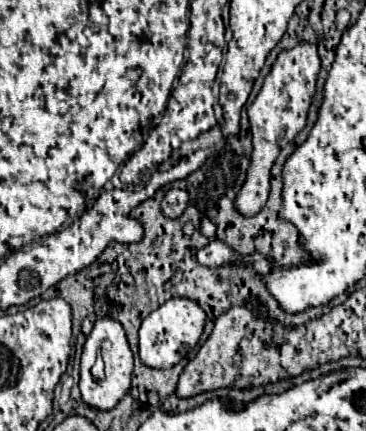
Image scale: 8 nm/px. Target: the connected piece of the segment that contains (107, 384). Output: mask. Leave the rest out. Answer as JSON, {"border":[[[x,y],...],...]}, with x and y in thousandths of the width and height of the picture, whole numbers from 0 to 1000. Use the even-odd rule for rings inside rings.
{"border":[[[301,733],[273,738],[257,752],[251,775],[235,784],[230,817],[224,817],[224,845],[219,845],[219,914],[224,914],[224,933],[240,937],[246,947],[262,947],[262,951],[279,951],[279,956],[306,951],[333,928],[333,919],[355,905],[361,840],[366,840],[361,812],[350,803],[344,770],[339,770],[333,752],[317,747]],[[262,812],[273,812],[279,817],[279,831],[284,831],[284,849],[290,849],[290,877],[284,882],[262,882],[246,868],[251,849],[257,849],[257,835],[262,835]]]}

